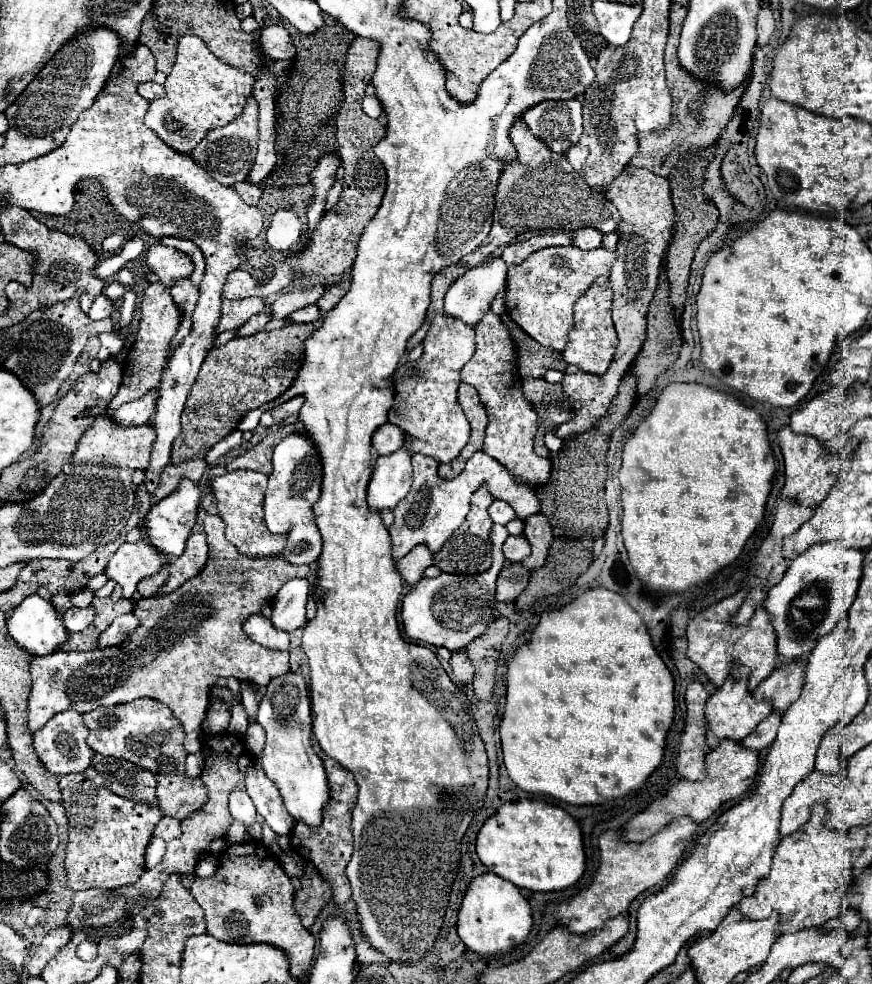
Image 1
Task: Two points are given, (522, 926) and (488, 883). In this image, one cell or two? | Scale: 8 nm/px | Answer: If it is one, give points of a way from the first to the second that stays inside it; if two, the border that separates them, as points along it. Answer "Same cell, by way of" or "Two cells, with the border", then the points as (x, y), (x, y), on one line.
Same cell, by way of (497, 911)

